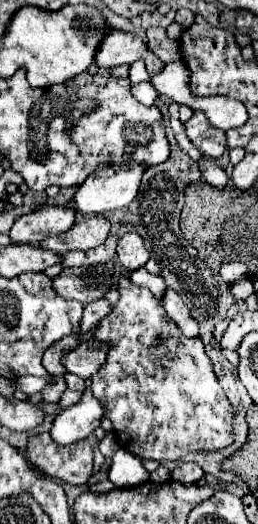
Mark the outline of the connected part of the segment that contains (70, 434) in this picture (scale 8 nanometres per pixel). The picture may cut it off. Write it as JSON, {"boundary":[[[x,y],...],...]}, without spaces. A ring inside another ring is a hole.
{"boundary":[[[86,387],[82,393],[82,399],[76,405],[56,415],[50,435],[58,445],[70,445],[94,433],[100,427],[100,421],[104,419],[104,415],[106,415],[104,405],[94,397],[92,389]]]}

